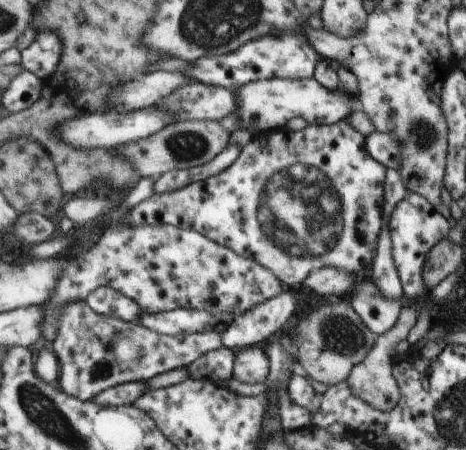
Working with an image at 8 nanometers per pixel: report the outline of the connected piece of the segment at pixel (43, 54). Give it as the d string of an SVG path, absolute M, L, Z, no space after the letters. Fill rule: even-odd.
M42 29L31 46L21 52L21 65L38 78L47 79L57 71L62 53L59 34L52 29Z

